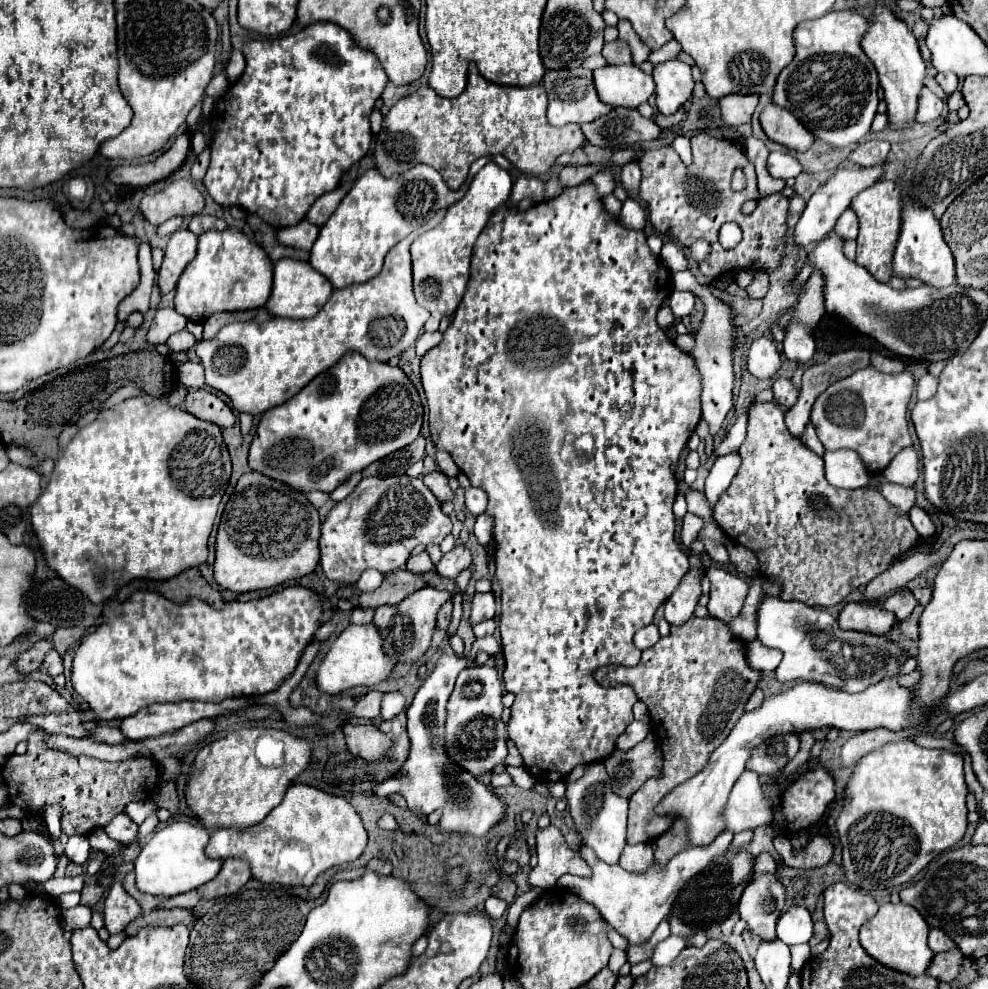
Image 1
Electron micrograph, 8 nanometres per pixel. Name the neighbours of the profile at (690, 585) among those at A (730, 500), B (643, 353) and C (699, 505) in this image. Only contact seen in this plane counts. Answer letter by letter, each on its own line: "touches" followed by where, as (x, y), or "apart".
A: apart
B: touches (678, 585)
C: apart

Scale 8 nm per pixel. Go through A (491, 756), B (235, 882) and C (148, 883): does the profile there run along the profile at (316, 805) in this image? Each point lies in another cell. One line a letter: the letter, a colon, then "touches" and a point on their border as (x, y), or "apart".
A: apart
B: touches (244, 860)
C: touches (204, 851)

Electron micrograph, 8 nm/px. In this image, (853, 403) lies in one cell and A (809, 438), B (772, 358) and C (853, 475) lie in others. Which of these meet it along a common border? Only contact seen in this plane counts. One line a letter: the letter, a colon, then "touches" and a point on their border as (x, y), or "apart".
A: touches (817, 435)
B: apart
C: touches (857, 455)

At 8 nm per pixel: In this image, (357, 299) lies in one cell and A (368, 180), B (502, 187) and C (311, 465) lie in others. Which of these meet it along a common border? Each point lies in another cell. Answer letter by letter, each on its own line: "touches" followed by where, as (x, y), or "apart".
A: touches (379, 272)
B: touches (413, 288)
C: touches (324, 371)

